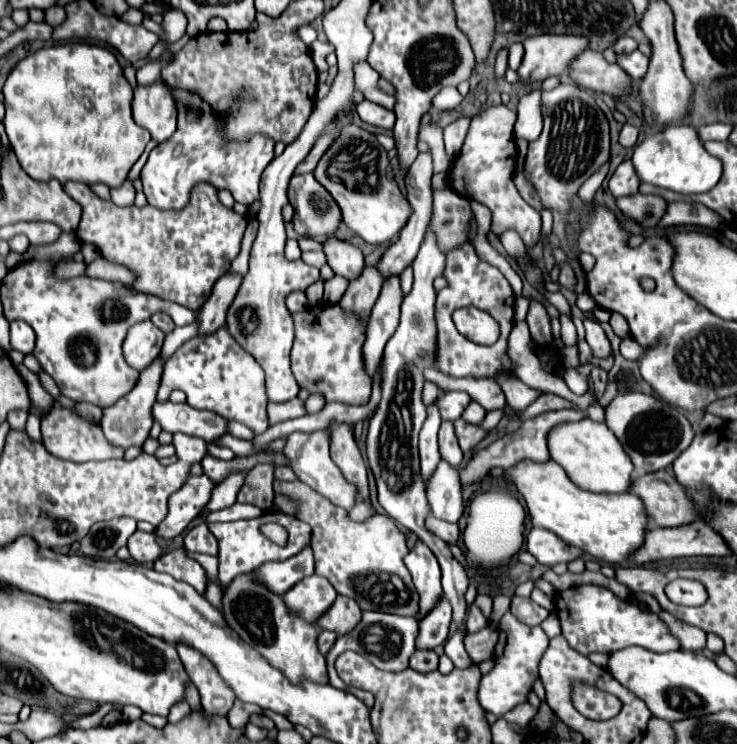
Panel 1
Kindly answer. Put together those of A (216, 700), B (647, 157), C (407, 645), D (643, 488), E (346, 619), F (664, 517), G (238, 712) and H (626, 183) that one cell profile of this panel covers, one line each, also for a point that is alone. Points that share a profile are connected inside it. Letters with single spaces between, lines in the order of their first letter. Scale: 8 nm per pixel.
A
B
C
D F
E
G
H

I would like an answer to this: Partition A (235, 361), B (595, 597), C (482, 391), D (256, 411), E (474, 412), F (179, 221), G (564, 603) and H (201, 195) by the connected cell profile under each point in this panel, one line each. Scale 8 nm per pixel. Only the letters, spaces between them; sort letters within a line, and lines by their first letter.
A D
B G
C
E
F H

